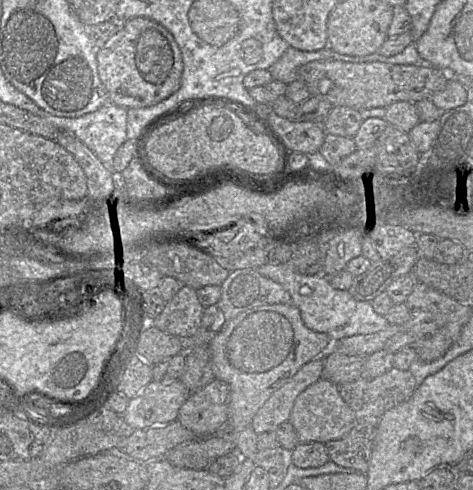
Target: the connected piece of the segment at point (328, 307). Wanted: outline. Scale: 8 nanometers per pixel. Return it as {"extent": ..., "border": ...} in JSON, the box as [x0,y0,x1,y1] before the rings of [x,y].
{"extent":[246,261,390,344],"border":[[[288,261],[246,269],[256,269],[261,275],[280,284],[290,294],[291,303],[299,309],[305,326],[315,332],[327,334],[332,339],[332,344],[345,337],[377,333],[390,325],[385,316],[374,311],[371,302],[358,301],[348,290],[333,288],[324,277],[300,274]]]}

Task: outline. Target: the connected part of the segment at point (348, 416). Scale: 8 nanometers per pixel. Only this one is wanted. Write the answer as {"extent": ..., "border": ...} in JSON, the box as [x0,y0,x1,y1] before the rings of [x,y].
{"extent":[289,378,355,445],"border":[[[325,378],[319,379],[300,393],[289,418],[299,443],[318,442],[324,445],[342,439],[353,427],[354,420],[355,415],[341,398],[338,385]]]}

